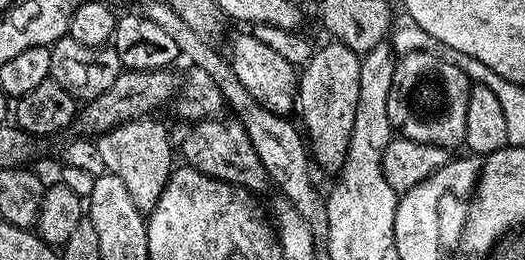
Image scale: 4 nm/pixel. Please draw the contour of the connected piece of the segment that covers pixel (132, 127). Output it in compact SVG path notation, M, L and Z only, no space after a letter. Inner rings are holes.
M154 117L136 118L134 122L126 122L106 130L104 134L94 139L97 152L101 152L103 169L108 174L117 176L121 184L125 184L130 199L139 210L149 212L165 192L165 184L171 179L173 163L171 153L173 147L169 137L168 127L154 122Z

